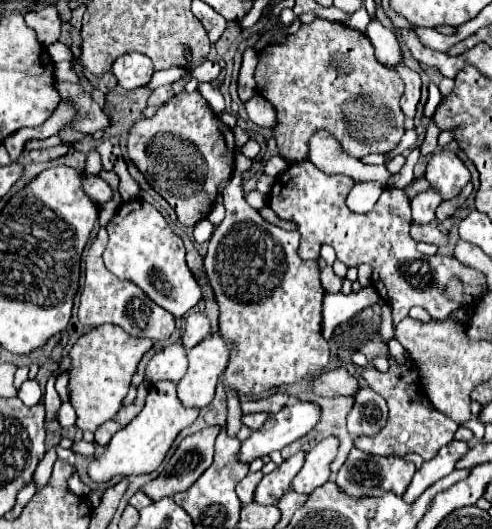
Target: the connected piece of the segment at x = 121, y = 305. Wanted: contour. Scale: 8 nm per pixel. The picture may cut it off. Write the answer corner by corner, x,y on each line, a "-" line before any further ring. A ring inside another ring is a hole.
100,228
86,258
86,274
84,274
86,282
82,288
80,308
78,308
78,318
82,326
96,328
102,324
118,324
132,336
146,336
154,342
168,340
174,332
174,316
166,312
164,308
160,308
158,304
154,304
136,284
122,282
112,272
108,272
108,268
104,268
102,254
104,254
106,244
108,244
108,232

